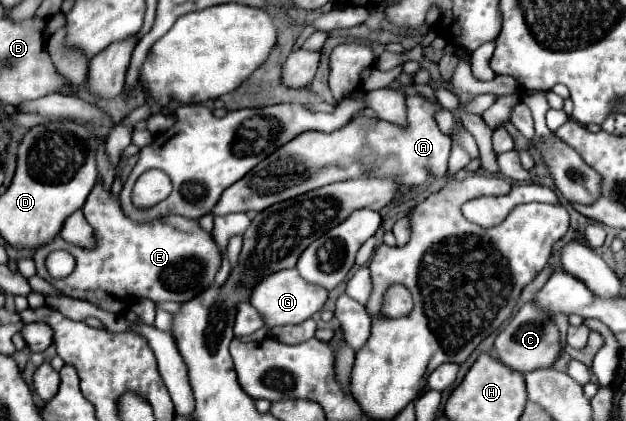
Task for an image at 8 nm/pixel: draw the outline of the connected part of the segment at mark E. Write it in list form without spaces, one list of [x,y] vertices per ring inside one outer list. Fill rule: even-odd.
[[[102,182],[94,186],[82,210],[96,232],[96,244],[92,248],[82,248],[56,236],[34,252],[38,276],[48,280],[60,292],[82,300],[86,300],[86,292],[104,292],[112,298],[134,296],[150,298],[152,302],[186,302],[200,294],[202,288],[212,286],[222,256],[212,236],[204,232],[198,222],[182,216],[168,216],[152,220],[154,224],[134,224],[122,214],[118,198],[112,198],[112,194],[102,188]],[[54,250],[68,250],[76,258],[76,270],[60,280],[50,278],[44,266],[46,256]]]

